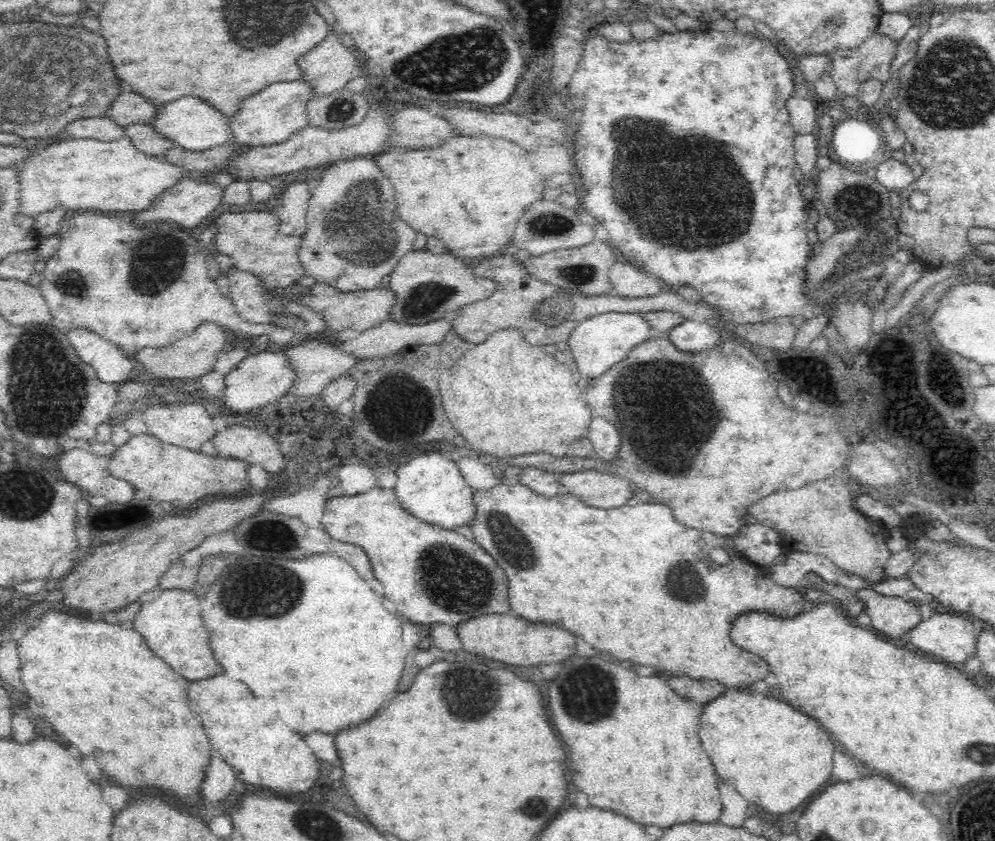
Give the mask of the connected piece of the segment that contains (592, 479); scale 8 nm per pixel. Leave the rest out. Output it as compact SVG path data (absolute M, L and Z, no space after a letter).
M594 469L565 473L558 478L562 492L572 494L596 508L620 508L622 504L634 502L637 497L630 481L614 473L600 473Z

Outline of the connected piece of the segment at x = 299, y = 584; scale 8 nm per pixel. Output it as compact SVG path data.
M332 553L313 554L304 560L270 560L270 558L242 558L238 566L228 566L218 580L210 587L208 592L200 598L201 615L209 634L210 648L214 650L216 660L222 664L226 674L230 678L242 680L250 686L256 698L264 702L264 706L270 706L278 718L288 724L292 730L298 734L310 734L310 732L324 732L324 734L336 734L342 728L350 724L358 724L362 720L372 718L378 708L386 702L386 696L392 694L398 688L398 682L402 678L404 670L404 660L406 660L406 650L402 642L402 626L400 620L390 614L388 610L382 608L382 598L356 574L356 570L344 562L343 558Z

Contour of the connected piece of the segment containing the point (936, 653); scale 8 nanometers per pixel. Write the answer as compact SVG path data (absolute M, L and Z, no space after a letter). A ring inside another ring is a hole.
M934 613L928 619L922 619L910 631L910 642L920 650L920 653L930 656L933 661L960 664L977 652L977 640L974 636L974 626L970 618L963 618L956 613Z

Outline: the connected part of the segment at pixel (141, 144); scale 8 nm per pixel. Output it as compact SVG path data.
M129 124L124 127L126 135L132 139L134 147L146 155L162 156L173 147L173 142L158 133L152 124Z

